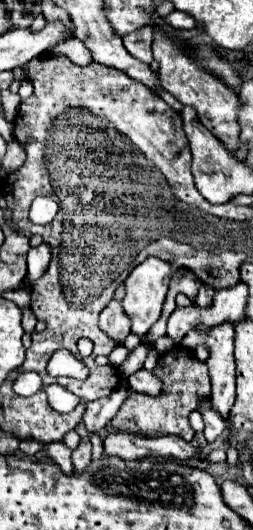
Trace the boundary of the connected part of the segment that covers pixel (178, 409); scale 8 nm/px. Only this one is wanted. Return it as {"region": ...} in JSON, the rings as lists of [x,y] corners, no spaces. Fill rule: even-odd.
{"region":[[[174,346],[170,352],[158,358],[158,366],[154,374],[162,380],[164,390],[158,398],[144,396],[138,392],[130,392],[128,400],[122,404],[118,414],[112,418],[110,426],[114,432],[132,432],[140,436],[166,436],[176,434],[190,442],[194,438],[194,430],[188,424],[188,414],[198,408],[198,400],[210,394],[210,376],[204,362],[200,362],[192,350]]]}

